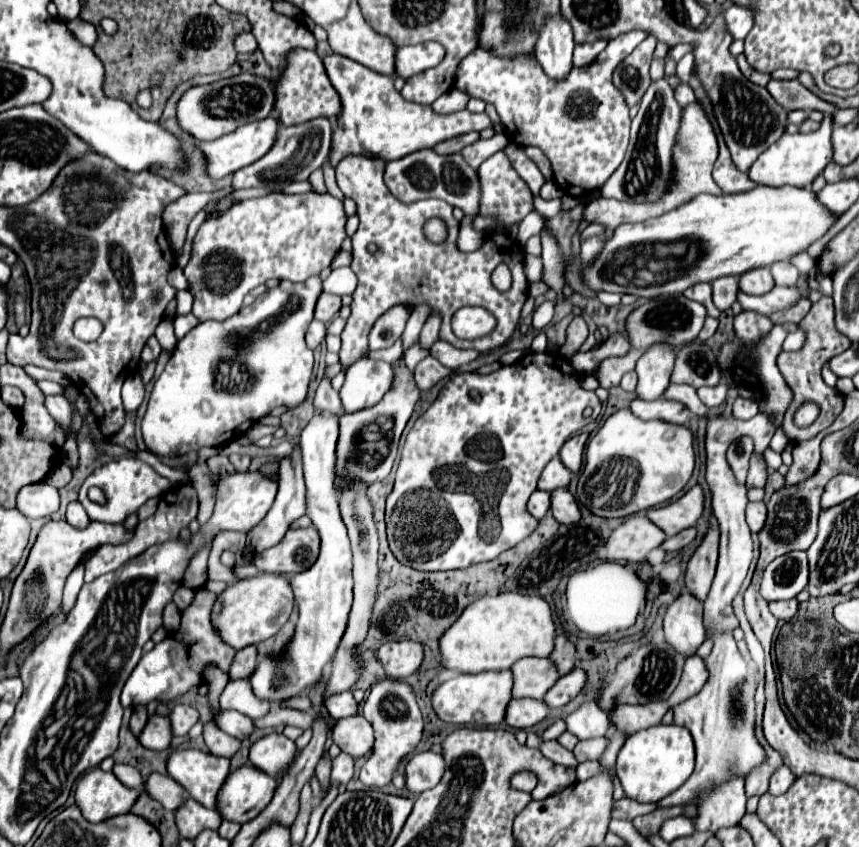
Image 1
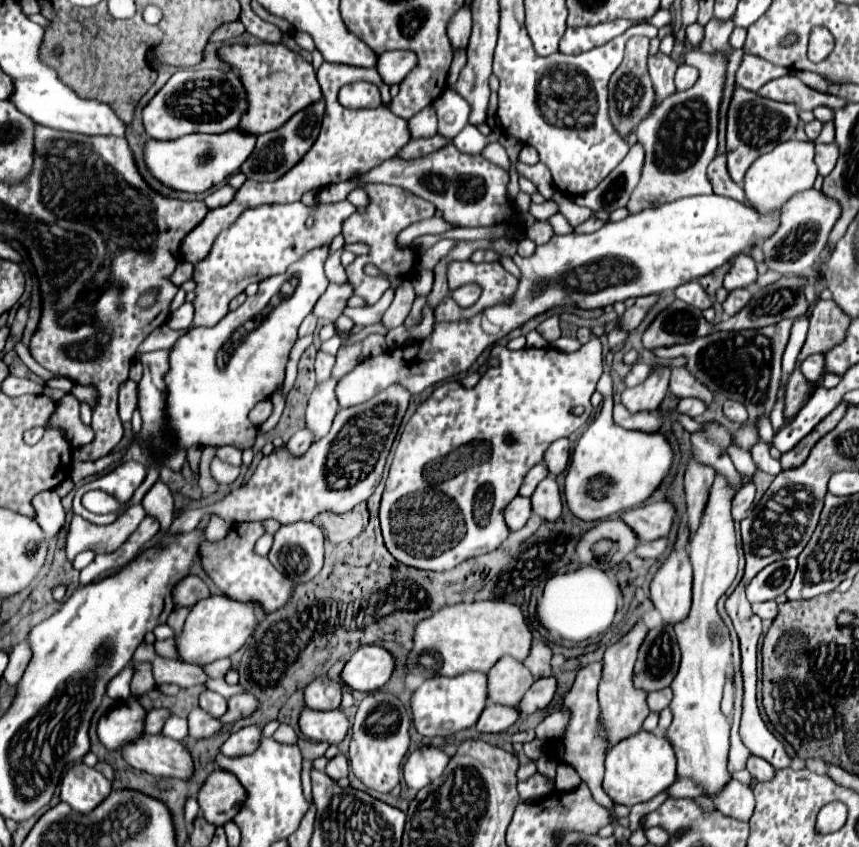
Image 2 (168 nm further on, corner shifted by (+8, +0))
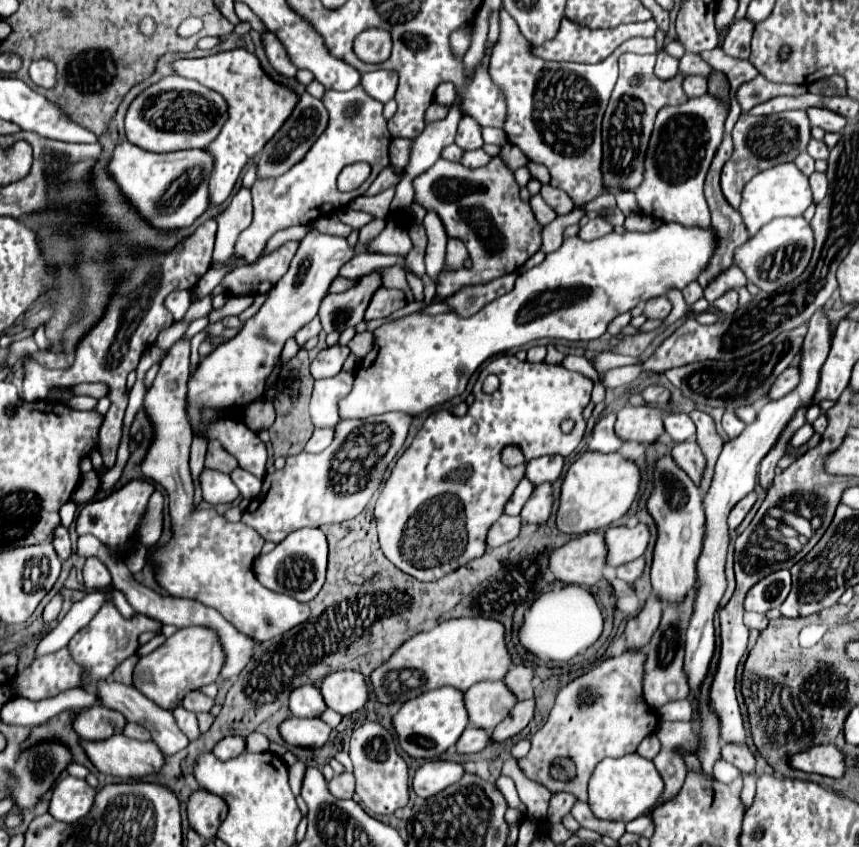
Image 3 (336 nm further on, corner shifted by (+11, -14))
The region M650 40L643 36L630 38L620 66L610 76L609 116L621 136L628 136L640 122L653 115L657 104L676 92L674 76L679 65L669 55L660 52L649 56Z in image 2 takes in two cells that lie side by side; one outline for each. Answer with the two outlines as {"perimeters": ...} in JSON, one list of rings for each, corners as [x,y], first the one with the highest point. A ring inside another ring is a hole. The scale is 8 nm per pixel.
{"perimeters":[[[[634,36],[627,41],[620,66],[609,80],[609,116],[621,136],[628,136],[638,124],[645,120],[654,104],[653,86],[647,67],[650,40],[643,36]]],[[[659,52],[656,55],[649,56],[647,67],[655,97],[651,111],[647,113],[646,117],[651,117],[653,111],[656,110],[657,104],[676,92],[674,76],[678,66],[678,63],[669,55],[664,55]]]]}

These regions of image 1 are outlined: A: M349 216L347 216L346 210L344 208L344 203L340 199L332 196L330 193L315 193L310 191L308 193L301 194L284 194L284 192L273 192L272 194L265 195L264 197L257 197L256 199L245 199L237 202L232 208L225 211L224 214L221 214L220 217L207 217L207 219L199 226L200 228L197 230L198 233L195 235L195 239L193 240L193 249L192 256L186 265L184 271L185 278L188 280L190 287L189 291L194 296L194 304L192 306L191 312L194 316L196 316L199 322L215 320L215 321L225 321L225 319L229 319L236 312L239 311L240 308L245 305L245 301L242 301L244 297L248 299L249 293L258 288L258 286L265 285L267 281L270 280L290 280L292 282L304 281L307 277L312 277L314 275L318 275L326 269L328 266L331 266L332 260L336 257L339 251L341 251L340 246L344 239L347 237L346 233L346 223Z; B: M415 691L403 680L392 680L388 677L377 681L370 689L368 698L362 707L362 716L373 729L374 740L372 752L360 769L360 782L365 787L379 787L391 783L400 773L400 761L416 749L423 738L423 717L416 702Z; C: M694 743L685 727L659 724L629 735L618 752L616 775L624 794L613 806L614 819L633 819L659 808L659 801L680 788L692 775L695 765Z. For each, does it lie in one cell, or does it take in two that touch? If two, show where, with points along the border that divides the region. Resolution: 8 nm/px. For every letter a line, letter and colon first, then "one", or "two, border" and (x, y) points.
A: one
B: one
C: two, border (625, 796), (639, 802), (657, 803)

